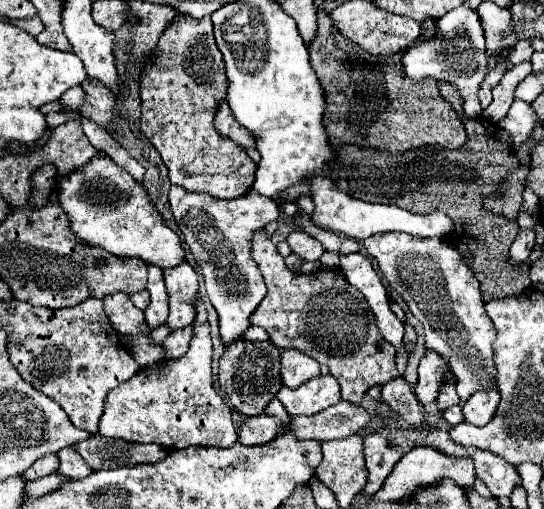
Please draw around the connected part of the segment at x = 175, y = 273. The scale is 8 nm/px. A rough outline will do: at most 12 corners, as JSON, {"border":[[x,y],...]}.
{"border":[[183,260],[163,270],[169,316],[179,330],[195,318],[197,274]]}

